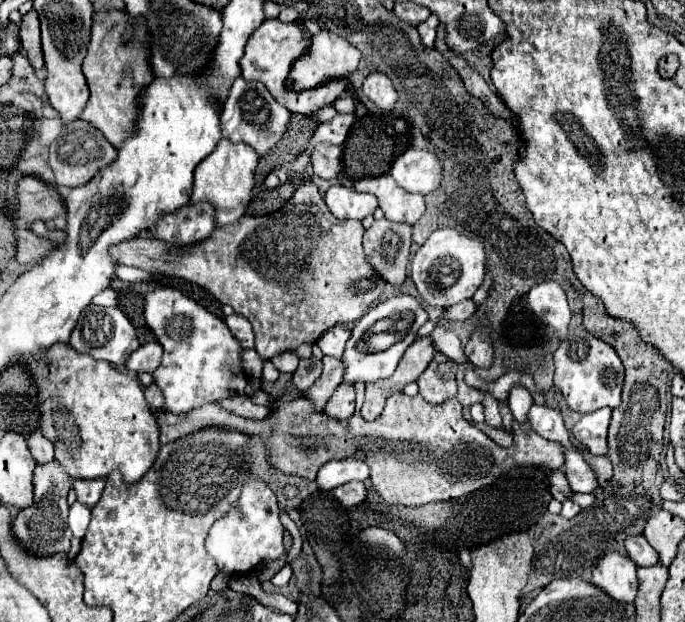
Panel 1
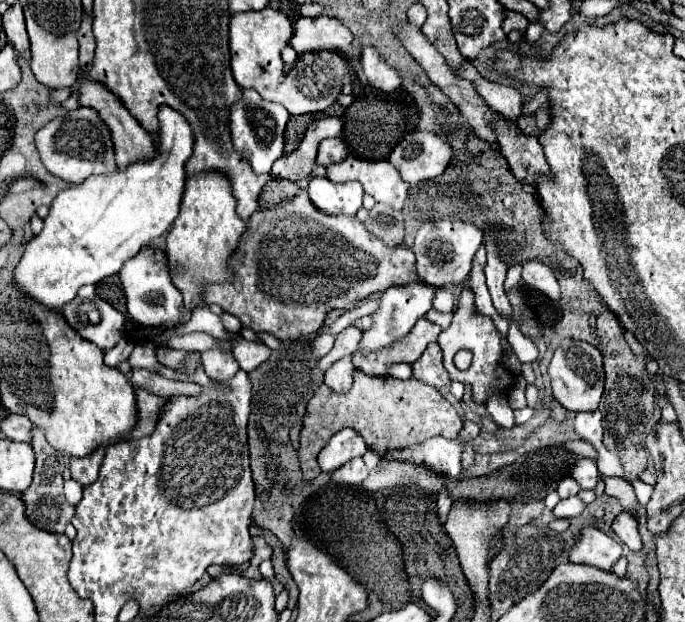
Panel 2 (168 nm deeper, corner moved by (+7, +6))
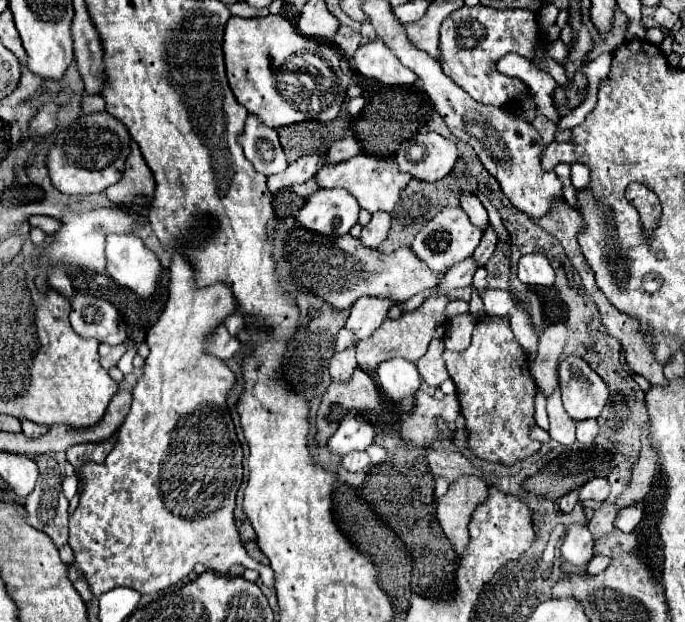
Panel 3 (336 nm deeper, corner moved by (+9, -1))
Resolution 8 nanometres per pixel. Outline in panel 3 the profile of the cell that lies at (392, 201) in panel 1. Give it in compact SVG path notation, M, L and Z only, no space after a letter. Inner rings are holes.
M357 155L357 157L343 161L343 163L323 165L315 175L315 181L319 187L323 187L323 189L335 189L335 187L347 189L357 199L361 209L365 209L369 213L375 213L375 211L391 213L395 203L399 201L399 193L405 189L409 179L411 177L407 173L399 171L393 157L377 159L373 155Z

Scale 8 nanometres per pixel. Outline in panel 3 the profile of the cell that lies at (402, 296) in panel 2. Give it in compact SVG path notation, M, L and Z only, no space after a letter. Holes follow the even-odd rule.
M465 259L461 263L457 263L455 267L451 267L445 275L445 281L439 285L439 295L449 295L451 289L459 289L459 287L467 287L473 281L473 273L477 271L477 263L475 259Z

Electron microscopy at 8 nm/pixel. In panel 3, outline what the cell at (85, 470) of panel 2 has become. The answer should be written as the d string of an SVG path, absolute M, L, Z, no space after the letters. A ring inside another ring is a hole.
M113 435L113 439L105 439L105 443L81 443L77 447L69 447L67 451L67 461L77 469L87 461L95 461L95 463L103 463L105 457L111 453L113 445L117 443L117 435Z

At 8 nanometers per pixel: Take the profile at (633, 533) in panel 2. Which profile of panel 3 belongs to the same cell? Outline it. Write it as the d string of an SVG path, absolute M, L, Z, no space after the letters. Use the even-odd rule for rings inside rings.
M633 503L629 507L623 507L619 513L617 513L617 519L615 519L615 527L619 531L625 531L625 533L631 533L637 523L641 521L643 517L643 503Z

